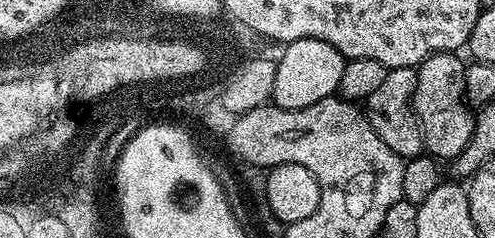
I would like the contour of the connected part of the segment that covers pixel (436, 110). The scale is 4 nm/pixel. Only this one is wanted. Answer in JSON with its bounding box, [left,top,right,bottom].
[413,51,476,161]

